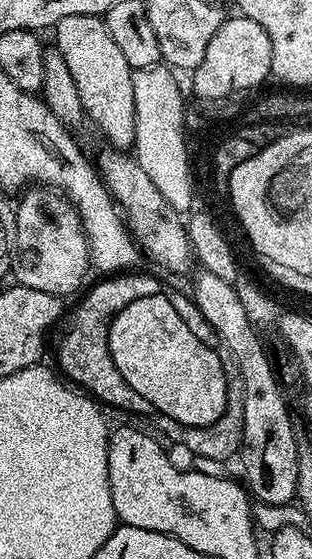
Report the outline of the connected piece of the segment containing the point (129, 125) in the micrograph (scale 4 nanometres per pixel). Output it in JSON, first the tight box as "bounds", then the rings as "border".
{"bounds":[56,16,134,150],"border":[[[69,16],[56,26],[58,41],[56,47],[61,56],[66,57],[68,70],[76,78],[76,90],[80,90],[80,102],[86,111],[87,121],[95,124],[106,135],[107,145],[118,150],[126,150],[134,143],[134,103],[132,102],[132,70],[124,53],[112,42],[102,16]]]}

